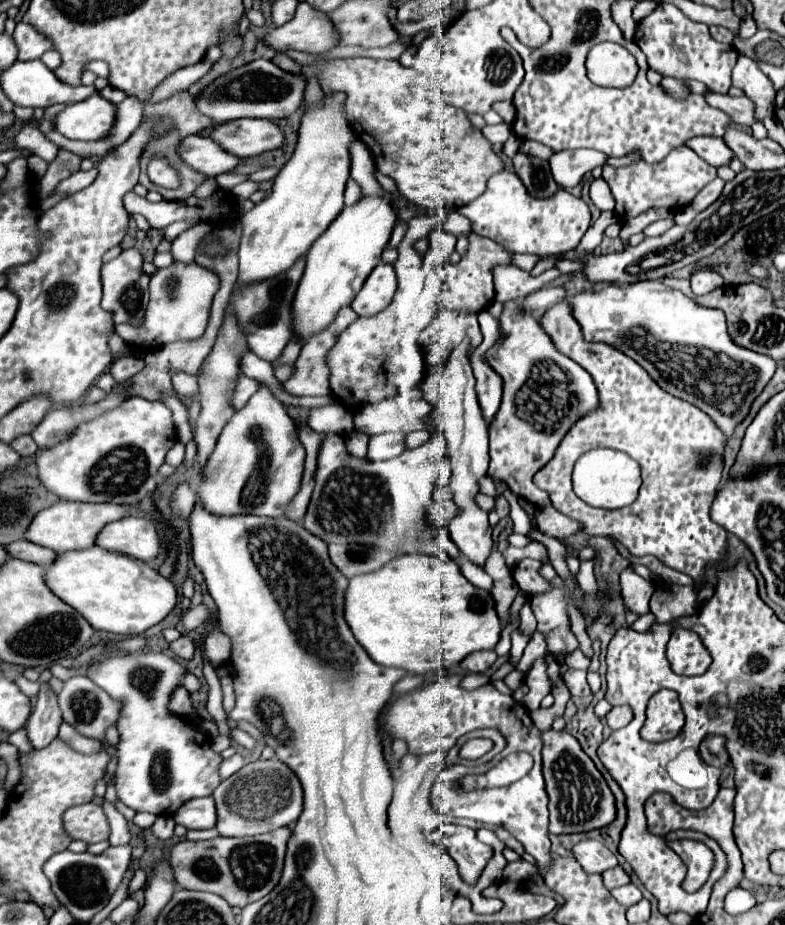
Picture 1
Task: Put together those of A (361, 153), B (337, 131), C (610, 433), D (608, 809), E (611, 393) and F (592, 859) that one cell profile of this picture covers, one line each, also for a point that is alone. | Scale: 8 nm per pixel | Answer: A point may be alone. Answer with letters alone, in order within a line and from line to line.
A
B
C E
D
F

